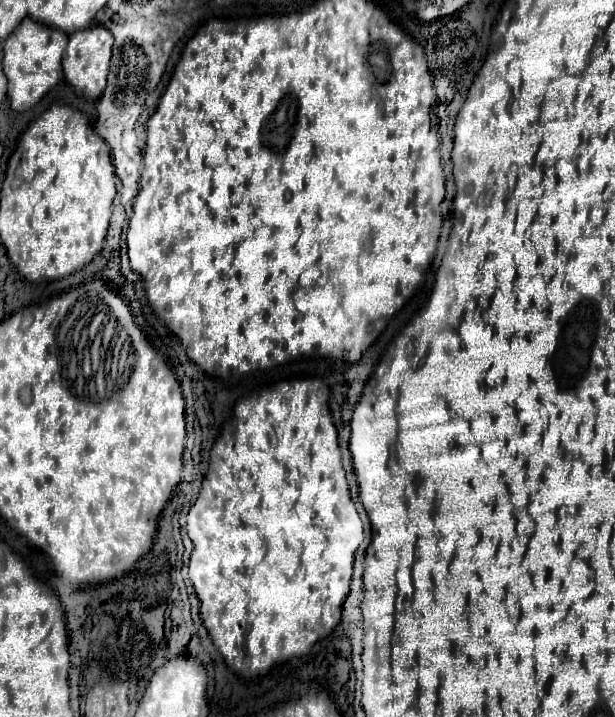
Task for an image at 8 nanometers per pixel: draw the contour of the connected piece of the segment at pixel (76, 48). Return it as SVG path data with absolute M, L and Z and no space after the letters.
M100 23L88 27L88 29L80 29L80 31L70 35L62 67L64 67L66 81L78 93L84 93L90 99L96 99L102 95L102 91L106 87L106 75L108 75L108 65L110 65L110 57L112 57L112 45L114 45L114 37L110 35L110 29L100 25Z

